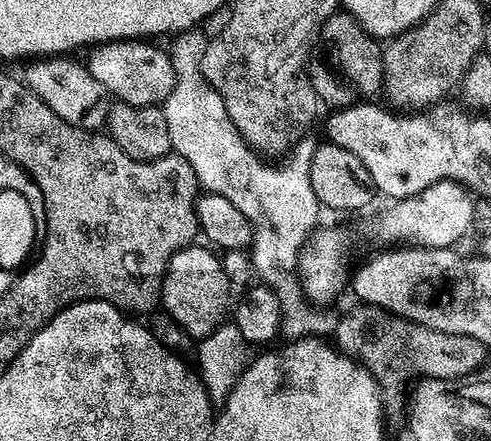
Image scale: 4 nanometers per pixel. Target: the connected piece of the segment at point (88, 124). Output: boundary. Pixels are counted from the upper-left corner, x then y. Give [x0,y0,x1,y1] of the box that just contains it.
[24,55,111,130]

